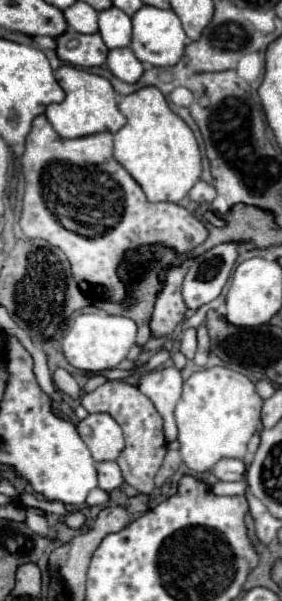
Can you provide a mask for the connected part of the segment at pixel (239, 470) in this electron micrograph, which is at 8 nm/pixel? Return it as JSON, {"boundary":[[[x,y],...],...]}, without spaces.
{"boundary":[[[226,458],[220,460],[214,468],[212,474],[218,480],[240,480],[244,474],[244,460],[236,460],[236,458]]]}

